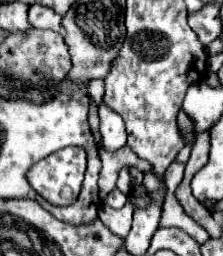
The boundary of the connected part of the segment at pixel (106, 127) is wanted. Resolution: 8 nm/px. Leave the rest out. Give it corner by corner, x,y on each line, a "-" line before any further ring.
104,103
98,109
100,115
100,135
102,135
102,145
106,151
116,151
126,143
126,129
124,121
118,113
110,111

